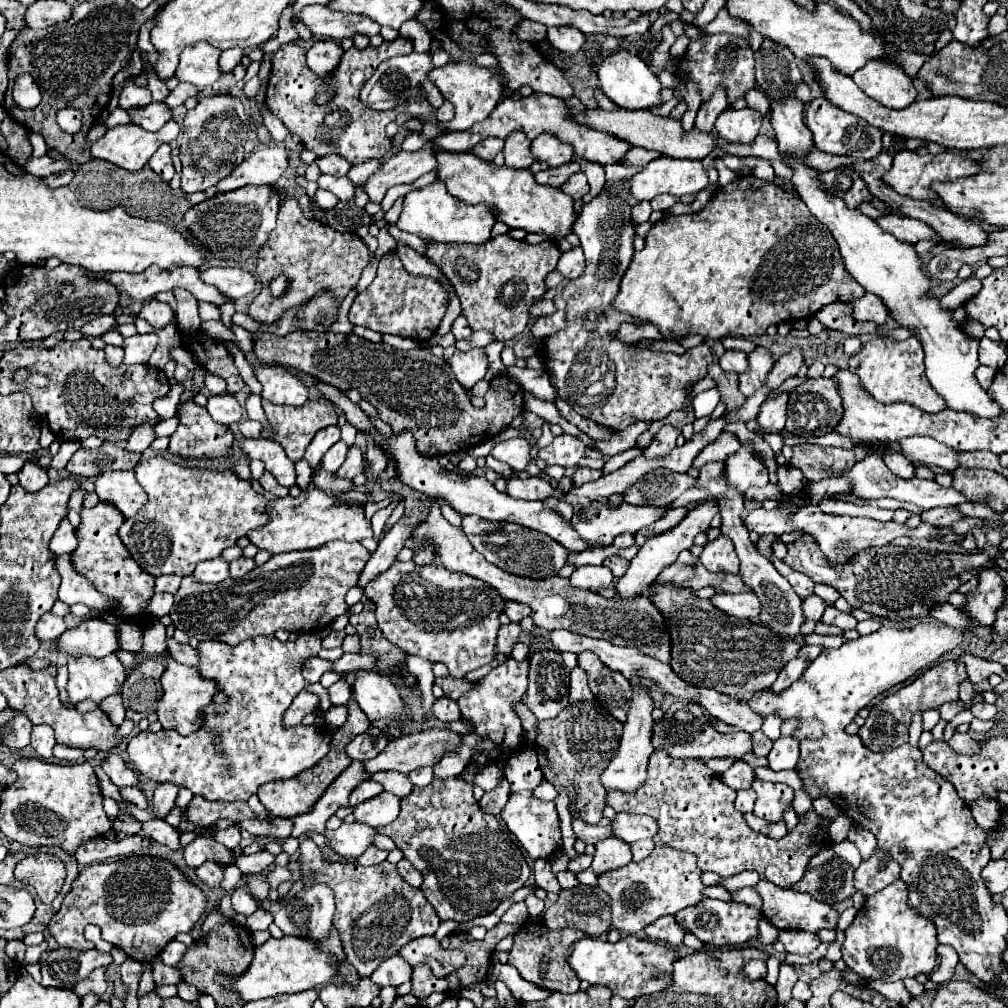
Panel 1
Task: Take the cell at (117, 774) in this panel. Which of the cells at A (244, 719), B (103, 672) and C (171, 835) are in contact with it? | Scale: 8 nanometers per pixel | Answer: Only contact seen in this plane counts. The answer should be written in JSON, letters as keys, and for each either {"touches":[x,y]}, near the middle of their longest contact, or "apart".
{"A":{"touches":[136,772]},"B":"apart","C":"apart"}

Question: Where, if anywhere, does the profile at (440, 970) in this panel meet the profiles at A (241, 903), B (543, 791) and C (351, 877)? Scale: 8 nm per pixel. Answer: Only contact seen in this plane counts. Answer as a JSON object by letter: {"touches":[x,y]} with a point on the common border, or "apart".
{"A":"apart","B":"apart","C":{"touches":[414,939]}}

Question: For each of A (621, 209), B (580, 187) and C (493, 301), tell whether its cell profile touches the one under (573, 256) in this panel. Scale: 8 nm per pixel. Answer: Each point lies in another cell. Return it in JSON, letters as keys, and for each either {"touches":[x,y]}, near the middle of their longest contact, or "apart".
{"A":{"touches":[585,265]},"B":"apart","C":{"touches":[557,261]}}

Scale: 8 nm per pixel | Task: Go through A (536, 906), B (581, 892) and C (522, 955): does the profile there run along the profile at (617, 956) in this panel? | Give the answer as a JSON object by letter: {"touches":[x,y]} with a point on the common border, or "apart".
{"A":"apart","B":{"touches":[595,937]},"C":{"touches":[569,957]}}

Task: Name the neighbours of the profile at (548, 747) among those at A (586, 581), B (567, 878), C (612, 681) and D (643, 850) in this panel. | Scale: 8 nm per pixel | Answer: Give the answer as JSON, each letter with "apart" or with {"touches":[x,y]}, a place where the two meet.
{"A":"apart","B":"apart","C":{"touches":[596,698]},"D":"apart"}

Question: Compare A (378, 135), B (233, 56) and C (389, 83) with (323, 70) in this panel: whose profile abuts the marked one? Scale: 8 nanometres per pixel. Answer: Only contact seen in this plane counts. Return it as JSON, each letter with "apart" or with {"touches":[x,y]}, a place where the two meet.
{"A":{"touches":[310,68]},"B":"apart","C":"apart"}

